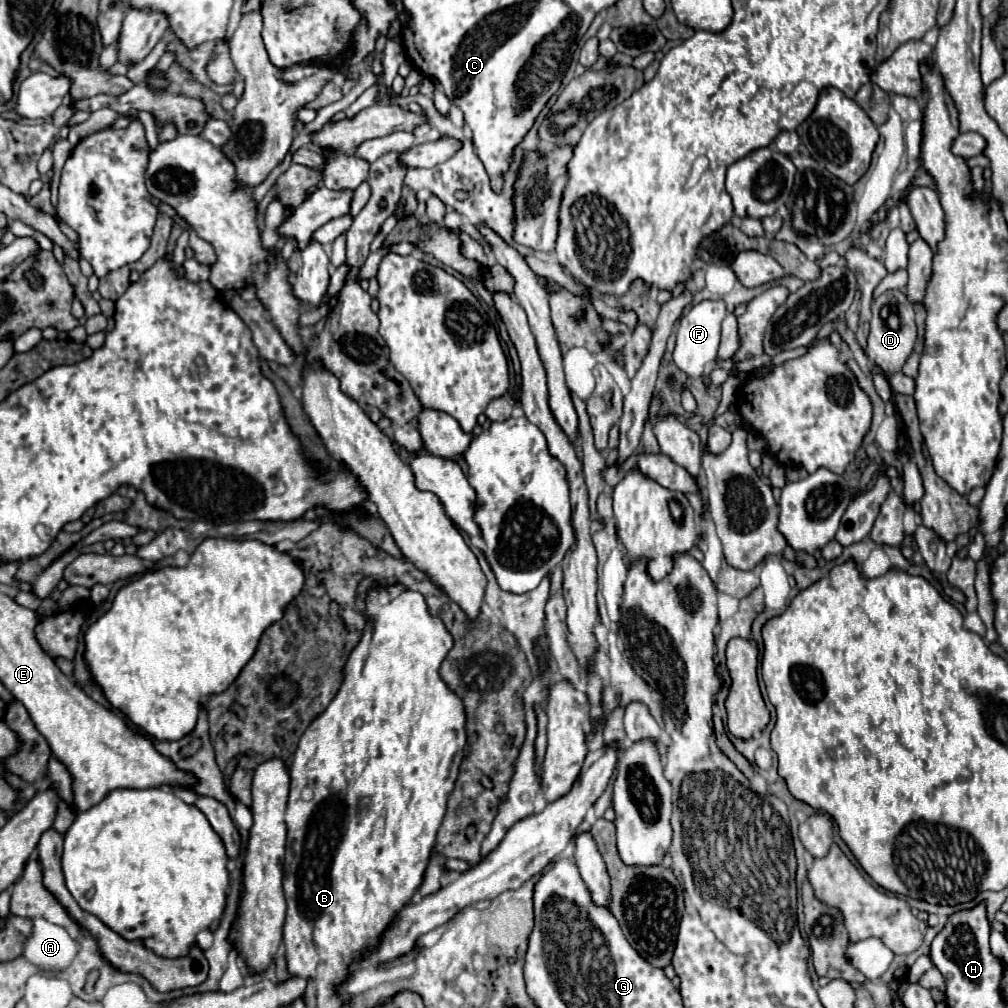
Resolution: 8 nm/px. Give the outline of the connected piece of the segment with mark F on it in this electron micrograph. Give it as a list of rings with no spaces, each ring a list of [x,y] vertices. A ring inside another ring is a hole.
[[[700,301],[698,305],[692,305],[692,309],[680,319],[678,331],[676,331],[676,349],[674,349],[674,363],[688,375],[688,377],[700,377],[716,359],[718,345],[720,345],[720,325],[726,317],[724,301]]]

